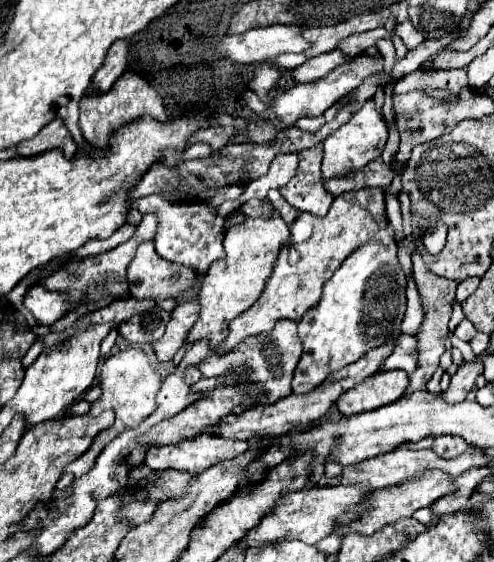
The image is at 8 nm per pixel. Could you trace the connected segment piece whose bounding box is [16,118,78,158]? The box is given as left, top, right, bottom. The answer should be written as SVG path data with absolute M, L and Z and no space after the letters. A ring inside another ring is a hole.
M56 118L50 124L46 124L34 140L22 142L16 148L16 152L20 156L34 156L34 154L40 154L40 152L46 152L46 150L52 150L52 148L60 148L60 146L62 146L66 158L72 158L78 150L70 130L64 126L64 122L60 118Z

